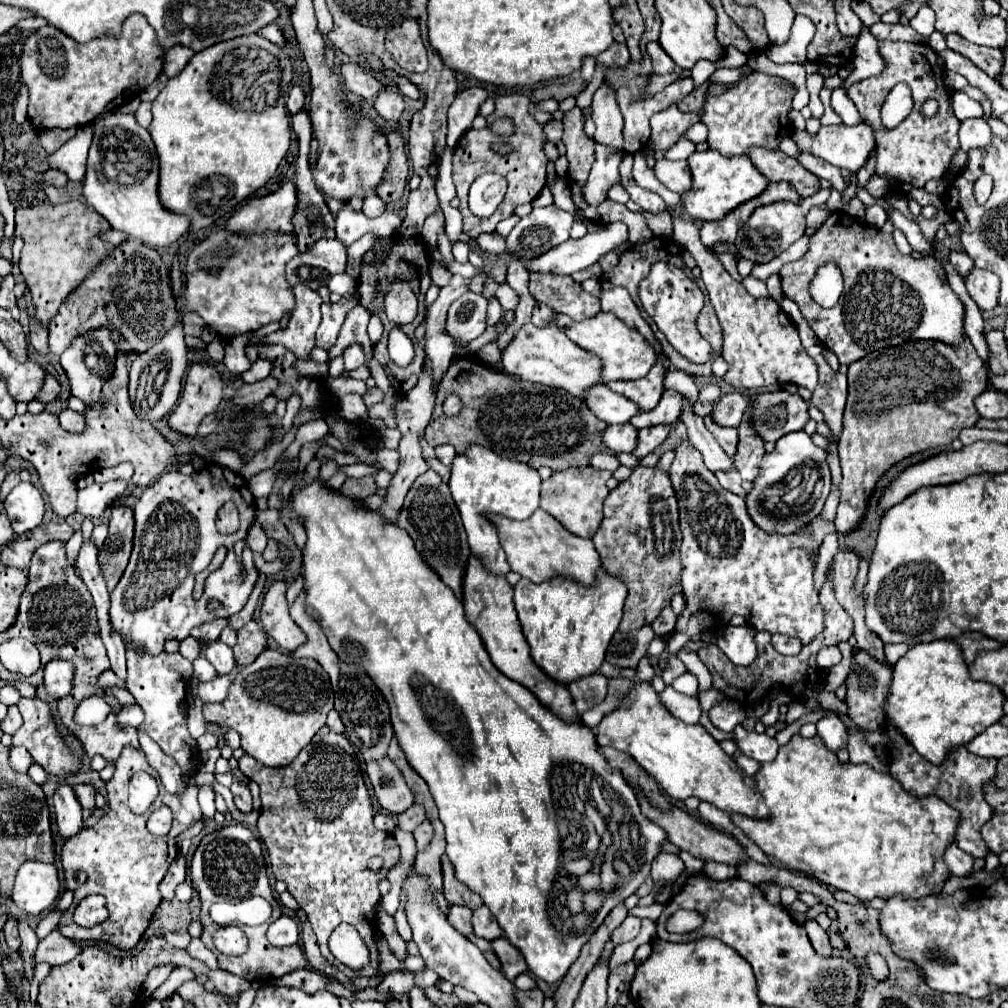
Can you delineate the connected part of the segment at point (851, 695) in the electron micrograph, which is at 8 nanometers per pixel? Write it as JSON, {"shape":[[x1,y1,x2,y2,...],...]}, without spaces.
{"shape":[[855,649,855,659,851,673,847,677,847,705,849,705,849,717,865,731,877,731,885,723,885,701,891,685,891,669,881,665,879,661,871,659,861,649]]}

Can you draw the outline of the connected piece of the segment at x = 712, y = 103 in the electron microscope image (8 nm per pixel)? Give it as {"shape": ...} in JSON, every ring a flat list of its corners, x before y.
{"shape":[[757,73,757,77,747,77,743,83,737,83,717,99,707,99,701,121,709,129,709,147,717,149,725,157,743,155,751,145,777,149,779,141,791,133,791,125,787,119,791,99,793,95,773,85,773,77,763,73]]}

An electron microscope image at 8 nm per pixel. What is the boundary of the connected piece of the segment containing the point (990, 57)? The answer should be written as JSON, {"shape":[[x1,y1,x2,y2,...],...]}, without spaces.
{"shape":[[957,33,953,35,945,35,947,47,957,51,963,57,969,57,979,69,983,69,989,77,997,77,997,73,1003,67,1003,51,1001,49,989,49,989,47,981,47,975,43,965,41,963,37,959,37]]}

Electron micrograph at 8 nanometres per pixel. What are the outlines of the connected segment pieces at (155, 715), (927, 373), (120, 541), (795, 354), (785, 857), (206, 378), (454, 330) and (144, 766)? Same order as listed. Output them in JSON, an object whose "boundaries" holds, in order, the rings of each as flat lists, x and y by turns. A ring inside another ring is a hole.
{"boundaries":[[[127,649,127,689,145,711,145,721,143,721,141,729,145,729,149,733,149,737,161,747,161,751,165,755,169,755,177,761,177,765,181,767,183,773,193,773,199,767,199,755,201,755,197,741,187,731,187,717,181,709,181,705,187,699,187,681,191,679,191,673,193,673,193,665,181,653,165,653,163,651,155,657,151,657,151,655,139,655,137,651]],[[963,337,961,345,907,341,899,347,869,353,849,367,849,397,843,417,843,435,839,439,843,471,841,501,835,519,839,533,849,533,857,527,875,483,891,465,929,447,947,449,951,441,959,437,961,429,977,423,979,413,973,401,987,389,987,377,989,371,967,337],[857,409,887,411,883,415,857,413]],[[113,507,109,535,99,549,99,567,107,589,113,591,123,575,133,547,133,511,129,507]],[[671,213,671,217,675,227,673,239,683,249,687,249,697,261,697,267,701,269,701,279,709,291,709,301,721,323,723,331,721,355,729,365,729,371,721,379,733,389,759,389,769,385,795,383,797,387,813,391,817,385,817,365,801,347,795,323,791,325,787,313,783,313,777,301,769,297,765,299,751,297,745,291,745,287,725,271,721,261,701,243,699,227,695,223,687,223,679,219,675,213]],[[799,733,793,735,787,745,779,747,779,755,771,763,763,763,761,769,753,775,753,779,755,779,755,785,757,785,759,793,763,795,763,799,765,799,765,803,769,807,769,817,765,817,765,819,753,819,753,817,747,817,747,815,733,813,731,815,731,823,735,827,739,827,761,851,765,851,767,855,775,857,783,865,789,865,791,869,801,874,813,876,815,879,819,879,821,883,831,885,831,887,835,887,839,891,847,891,847,893,855,895,857,899,863,899,863,901,869,901,873,897,885,897,885,899,889,899,889,897,895,897,895,895,901,895,901,897,907,897,907,899,921,899,921,897,927,897,931,893,939,893,941,891,943,879,949,873,947,865,943,863,943,851,953,841,955,823,959,819,959,811,955,811,951,805,947,805,939,797,935,797,935,795,929,795,929,797,913,797,889,773,875,773,869,765,841,763,835,753,831,753,831,751,825,749,825,745,821,743,819,737,805,739]],[[193,363,189,367,187,373,187,381,185,381,185,389,183,389,183,397,177,405,177,409,167,417,167,425,187,437,195,437,197,433,197,425,201,423,201,419,209,413,213,413,221,401,221,389,223,389,223,381,221,375,217,373,215,367,211,367,209,363]],[[465,293,449,307,447,331,461,341,479,337,487,327,487,299,477,293]],[[127,745,123,749,123,753,119,755,117,763,115,763,115,775,113,779,107,781,107,811,105,815,89,829,83,829,81,833,77,833,73,839,67,839,67,843,63,845,61,851,61,861,63,861,63,871,65,871,65,885,67,889,75,891,75,899,73,905,65,911,65,915,59,921,59,931,75,941,103,941,103,943,111,943,117,945,119,949,133,949,139,941,139,937,143,935,143,931,147,929,147,923,153,915,153,911,159,907,161,903,161,895,159,895,159,883,165,877,169,865,175,861,175,857,179,855,179,847,177,841,171,841,169,835,151,835,145,827,147,817,151,815,151,811,155,811,161,805,171,807,173,811,173,823,175,823,175,837,185,831,187,827,193,825,195,819,201,817,201,809,197,803,197,787,189,787,185,789,183,795,169,795,163,787,159,791,159,797,155,799,155,803,151,805,149,811,145,811,143,815,133,815,129,805,127,805,127,785,133,773,137,771,147,771,153,777,159,777,157,771,149,765,145,753,141,749,135,749,131,745],[77,871,87,871,87,881,79,883,75,879],[87,895,103,895,107,899,107,911,109,911,109,919,95,925,95,927,79,927,73,921,73,909,79,905,79,901]]]}

